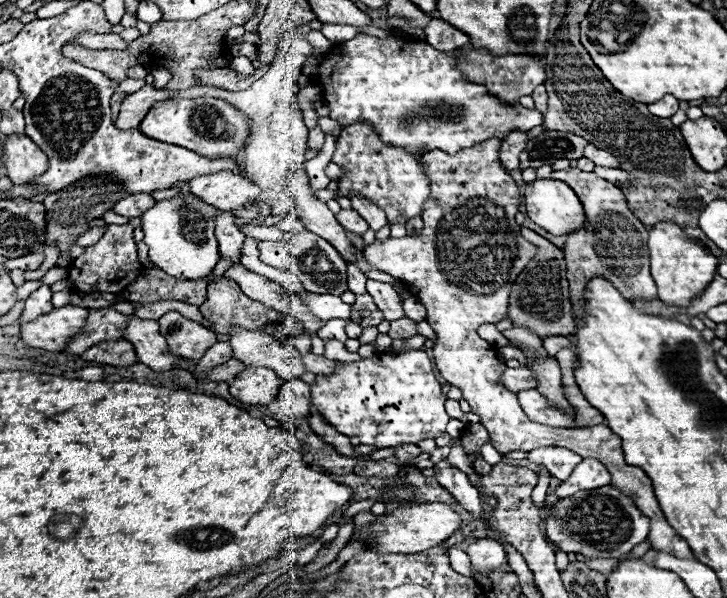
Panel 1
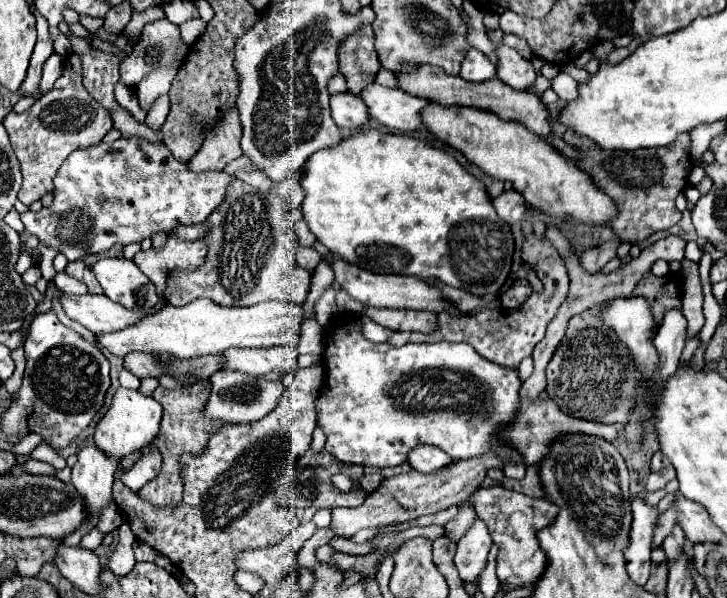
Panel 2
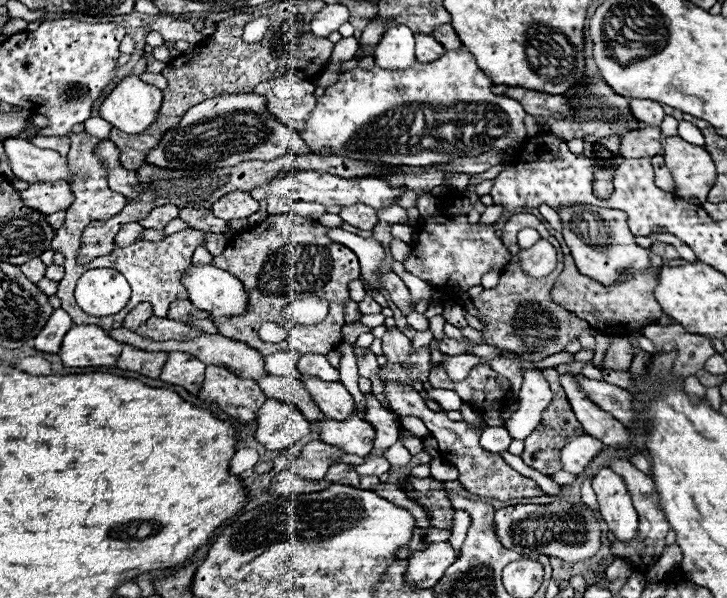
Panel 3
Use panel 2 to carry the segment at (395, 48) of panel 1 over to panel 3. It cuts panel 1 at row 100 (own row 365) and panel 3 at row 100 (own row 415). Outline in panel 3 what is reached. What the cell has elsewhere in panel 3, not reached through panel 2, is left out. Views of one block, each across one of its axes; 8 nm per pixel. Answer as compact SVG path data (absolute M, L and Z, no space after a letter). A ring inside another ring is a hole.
M448 50L434 62L414 62L406 70L386 70L374 66L372 70L354 68L344 72L336 84L326 88L326 94L318 98L314 112L308 118L308 128L300 132L304 142L316 154L322 146L330 146L336 156L346 156L364 162L384 162L392 166L420 166L446 164L456 158L476 156L488 150L516 148L526 140L524 108L520 102L508 96L492 94L494 82L478 68L474 56L466 50ZM460 102L492 102L492 104L460 104Z

